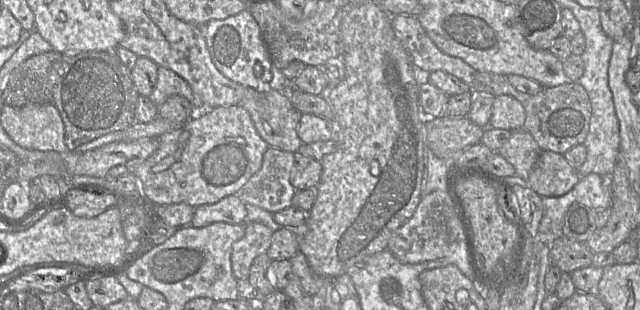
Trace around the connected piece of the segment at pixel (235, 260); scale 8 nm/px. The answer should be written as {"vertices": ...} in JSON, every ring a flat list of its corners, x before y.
{"vertices":[[246,222,244,230,244,236,232,245,232,272,237,280,248,279,254,258,267,253,274,234,272,229,258,222]]}

